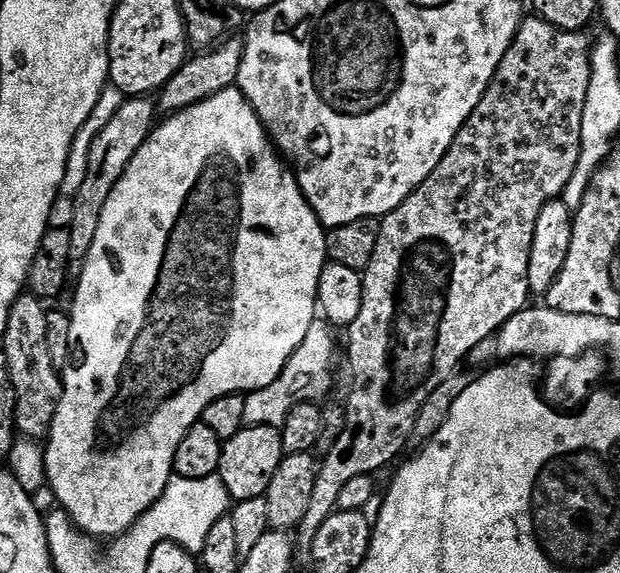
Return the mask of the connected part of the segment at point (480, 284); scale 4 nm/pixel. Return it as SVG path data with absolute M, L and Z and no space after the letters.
M539 16L525 17L521 22L506 56L502 56L502 64L498 64L498 72L490 80L478 108L466 120L466 124L458 132L454 144L442 156L438 168L426 176L426 180L416 191L398 208L384 215L380 219L380 231L378 232L378 244L374 244L374 257L370 264L362 272L364 287L362 288L362 312L358 312L358 320L354 320L352 326L347 327L348 356L346 362L354 370L353 387L350 391L349 406L346 412L345 431L338 437L334 448L328 455L322 458L318 466L316 483L314 484L314 496L310 496L310 508L306 508L306 516L301 520L298 533L294 542L304 552L311 551L314 536L318 536L318 528L331 514L336 513L336 501L338 492L342 492L342 484L354 480L354 476L375 475L376 470L388 466L404 450L404 445L409 445L414 428L414 420L418 420L418 412L422 404L426 404L426 396L442 384L451 374L461 369L460 361L471 350L476 350L484 341L491 339L514 316L529 305L530 291L528 288L528 269L530 268L530 248L534 244L534 228L538 224L538 216L546 204L557 201L564 193L564 189L570 183L574 170L578 166L580 137L582 136L583 108L586 107L587 88L590 85L591 76L591 52L593 43L587 38L587 33L578 30L559 30L554 24Z

